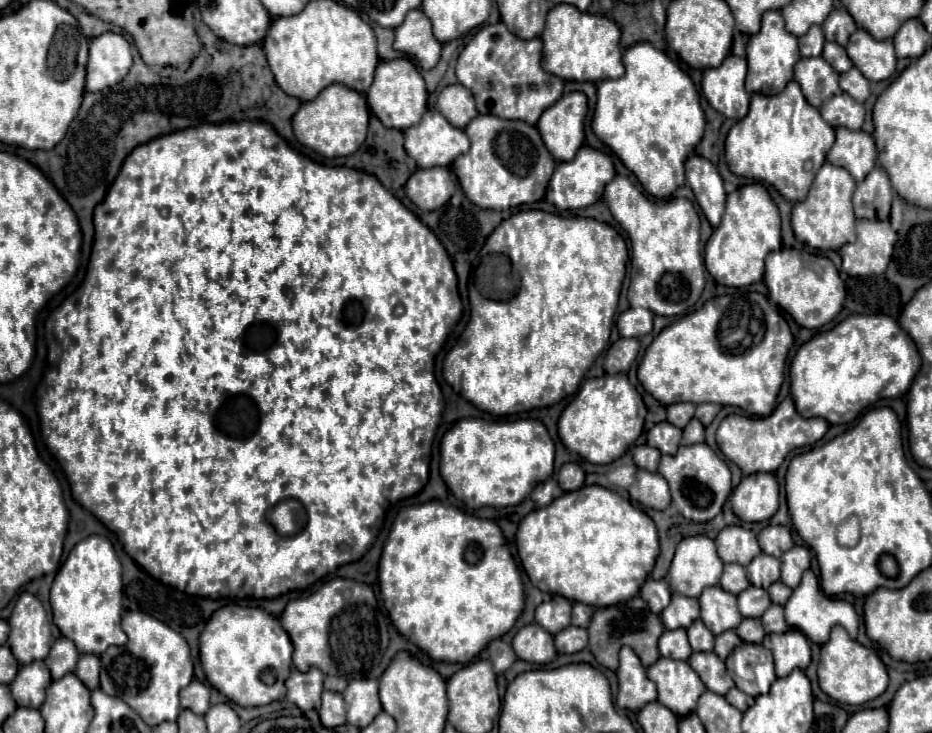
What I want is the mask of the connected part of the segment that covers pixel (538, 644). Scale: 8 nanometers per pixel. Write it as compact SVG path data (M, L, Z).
M537 623L525 625L515 635L511 645L513 645L513 651L517 653L519 659L529 661L529 663L537 663L537 665L551 663L557 655L555 647L553 647L553 635L549 635L547 631L541 631L541 627L537 627Z

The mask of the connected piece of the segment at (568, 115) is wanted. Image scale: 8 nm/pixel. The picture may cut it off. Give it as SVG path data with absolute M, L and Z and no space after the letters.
M583 93L563 95L553 107L545 109L537 121L537 131L555 161L569 161L583 145L583 119L587 97Z

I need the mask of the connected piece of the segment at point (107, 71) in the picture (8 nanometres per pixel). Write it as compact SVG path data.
M103 33L89 45L87 91L103 91L125 79L133 65L131 45L123 35Z

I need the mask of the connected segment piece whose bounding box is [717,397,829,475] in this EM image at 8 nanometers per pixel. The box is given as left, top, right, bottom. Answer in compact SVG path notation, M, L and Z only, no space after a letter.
M787 397L767 417L725 417L717 429L717 445L721 453L743 471L743 475L775 473L793 449L817 443L827 433L827 429L829 425L825 423L825 419L803 419L801 415L797 415L791 397Z

